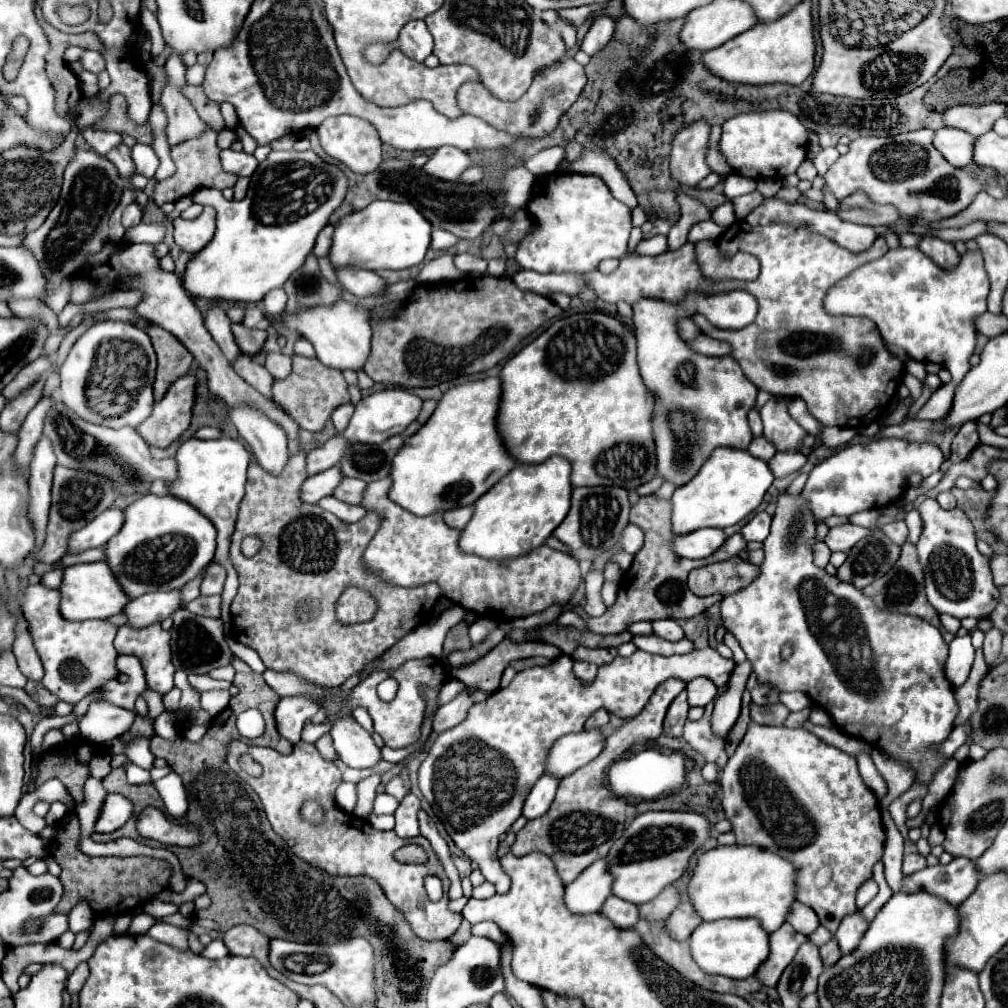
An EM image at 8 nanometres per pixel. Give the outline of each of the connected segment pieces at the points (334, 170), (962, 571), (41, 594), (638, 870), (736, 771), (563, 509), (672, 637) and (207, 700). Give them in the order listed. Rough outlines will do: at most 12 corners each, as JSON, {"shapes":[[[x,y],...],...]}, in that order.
{"shapes":[[[271,151],[245,199],[201,189],[217,229],[187,263],[193,297],[257,303],[283,287],[347,177]],[[961,509],[917,511],[915,547],[937,613],[989,617],[1001,593]],[[23,591],[43,685],[77,703],[117,675],[117,627],[65,621],[59,591]],[[697,813],[637,815],[609,849],[635,905],[681,879],[711,837]],[[751,723],[737,843],[787,859],[835,933],[885,843],[855,757]],[[569,461],[517,465],[475,503],[459,549],[507,561],[565,519]],[[675,619],[653,621],[653,631],[667,641],[685,637]],[[229,691],[203,693],[203,709],[211,715],[229,705]]]}

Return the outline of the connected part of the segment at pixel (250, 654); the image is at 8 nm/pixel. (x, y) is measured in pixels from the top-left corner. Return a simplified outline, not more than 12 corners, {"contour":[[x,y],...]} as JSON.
{"contour":[[229,639],[233,655],[243,659],[255,673],[265,665],[251,647]]}

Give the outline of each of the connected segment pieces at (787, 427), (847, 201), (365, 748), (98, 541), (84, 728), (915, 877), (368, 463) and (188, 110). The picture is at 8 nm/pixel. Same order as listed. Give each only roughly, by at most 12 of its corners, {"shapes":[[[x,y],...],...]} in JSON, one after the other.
{"shapes":[[[783,399],[761,407],[765,439],[777,451],[807,453],[807,431],[789,415]],[[855,191],[835,215],[849,223],[879,227],[897,219],[893,205],[879,205]],[[353,717],[335,719],[331,737],[349,767],[371,769],[381,749]],[[107,509],[67,539],[67,555],[105,545],[123,523]],[[91,703],[81,735],[101,745],[127,733],[137,713]],[[971,859],[925,867],[905,893],[929,891],[959,907],[977,887]],[[395,435],[379,445],[349,443],[337,463],[343,475],[365,483],[385,479],[403,445]],[[179,53],[165,63],[161,95],[169,145],[203,131],[191,101],[183,95],[187,67]]]}

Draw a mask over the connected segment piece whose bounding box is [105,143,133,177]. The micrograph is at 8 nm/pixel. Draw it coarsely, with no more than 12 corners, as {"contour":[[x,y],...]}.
{"contour":[[119,143],[105,155],[127,177],[133,173],[129,147]]}

